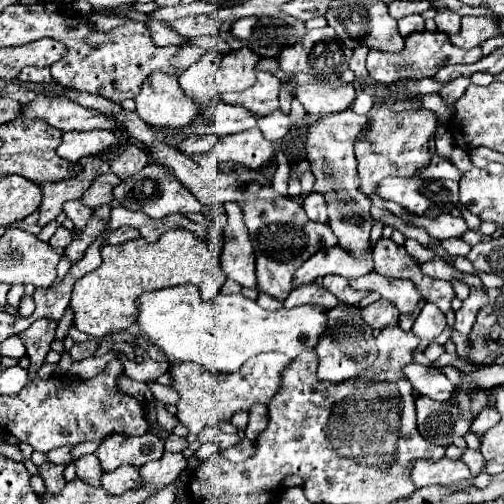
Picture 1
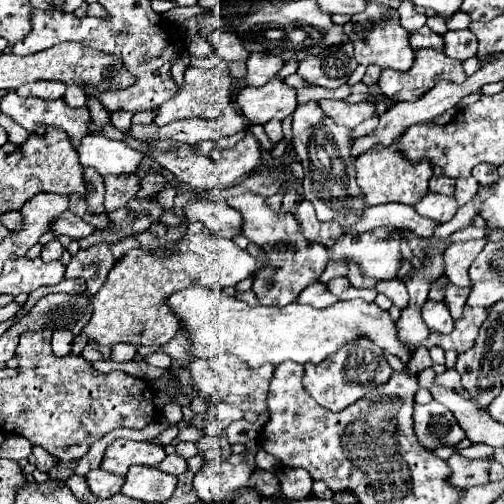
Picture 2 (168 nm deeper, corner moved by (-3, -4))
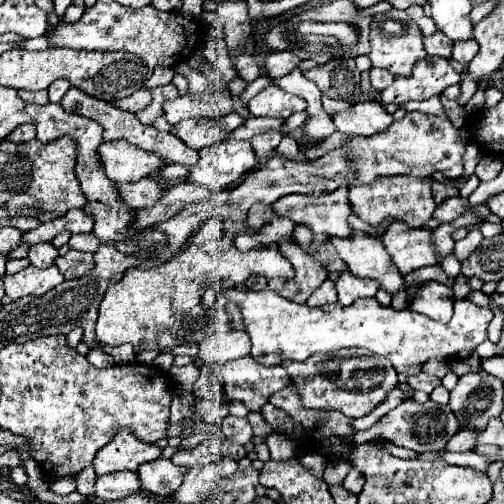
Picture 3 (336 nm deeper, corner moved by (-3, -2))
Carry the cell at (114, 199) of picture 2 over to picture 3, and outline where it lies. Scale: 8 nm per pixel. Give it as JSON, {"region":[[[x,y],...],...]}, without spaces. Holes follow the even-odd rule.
{"region":[[[145,177],[137,183],[133,183],[133,181],[117,183],[117,191],[119,191],[119,197],[123,203],[127,203],[131,209],[139,209],[139,207],[151,207],[159,199],[163,187],[157,181]]]}

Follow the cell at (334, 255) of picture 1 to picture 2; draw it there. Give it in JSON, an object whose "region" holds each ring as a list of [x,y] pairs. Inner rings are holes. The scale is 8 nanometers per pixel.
{"region":[[[379,227],[371,233],[345,233],[333,247],[331,261],[355,261],[373,279],[395,279],[401,269],[401,231]]]}

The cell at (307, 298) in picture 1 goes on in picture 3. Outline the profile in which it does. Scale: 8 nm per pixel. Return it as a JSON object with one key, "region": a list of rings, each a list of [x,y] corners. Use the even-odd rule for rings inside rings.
{"region":[[[325,279],[321,287],[317,287],[313,291],[313,295],[307,299],[309,307],[321,307],[327,303],[335,303],[337,301],[337,291],[335,291],[335,283],[331,279]]]}

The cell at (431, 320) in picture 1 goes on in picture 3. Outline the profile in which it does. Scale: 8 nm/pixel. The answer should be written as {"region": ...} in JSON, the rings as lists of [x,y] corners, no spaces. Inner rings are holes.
{"region":[[[437,281],[423,283],[413,297],[411,309],[431,317],[433,321],[449,323],[453,315],[453,289]]]}

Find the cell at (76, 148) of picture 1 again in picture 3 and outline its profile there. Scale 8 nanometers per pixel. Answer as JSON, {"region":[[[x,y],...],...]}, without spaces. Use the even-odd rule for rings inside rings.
{"region":[[[121,139],[99,145],[99,163],[105,175],[115,183],[139,181],[161,167],[161,159],[157,155],[145,153],[143,149],[137,149],[137,145]]]}

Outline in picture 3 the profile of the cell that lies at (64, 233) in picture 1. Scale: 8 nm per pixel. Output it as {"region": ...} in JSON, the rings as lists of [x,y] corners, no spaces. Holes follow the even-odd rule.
{"region":[[[41,243],[41,245],[33,245],[29,249],[29,261],[31,265],[39,267],[39,269],[45,269],[45,267],[51,267],[55,265],[55,259],[57,259],[57,249],[53,243]]]}

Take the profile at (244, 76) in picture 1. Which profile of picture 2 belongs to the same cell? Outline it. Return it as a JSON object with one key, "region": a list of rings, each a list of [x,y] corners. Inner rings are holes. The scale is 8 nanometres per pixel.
{"region":[[[251,53],[249,63],[247,63],[247,77],[243,79],[247,85],[253,87],[261,87],[265,83],[269,83],[269,79],[277,77],[277,73],[283,67],[283,59],[277,55],[269,55],[269,53]]]}

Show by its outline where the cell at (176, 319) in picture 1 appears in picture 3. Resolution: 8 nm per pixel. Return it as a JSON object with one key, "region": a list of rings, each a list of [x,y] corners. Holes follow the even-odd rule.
{"region":[[[227,289],[225,295],[243,313],[243,325],[251,339],[251,357],[263,365],[281,365],[285,359],[305,361],[311,355],[337,353],[343,347],[367,347],[377,355],[385,355],[397,373],[409,377],[417,375],[431,357],[447,361],[463,353],[473,353],[477,345],[487,341],[487,325],[493,319],[489,309],[469,299],[455,301],[453,319],[443,325],[411,309],[385,309],[375,299],[359,299],[347,307],[333,303],[321,309],[293,303],[273,291]]]}

